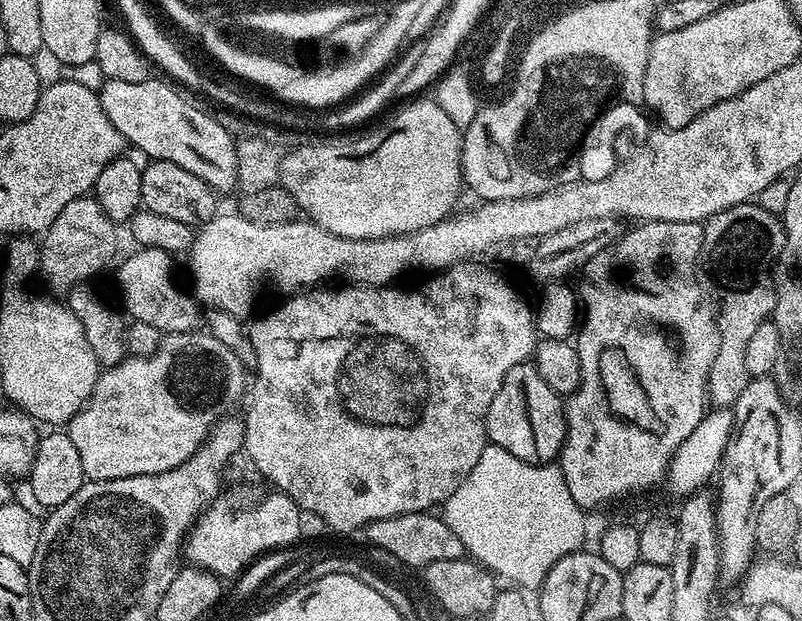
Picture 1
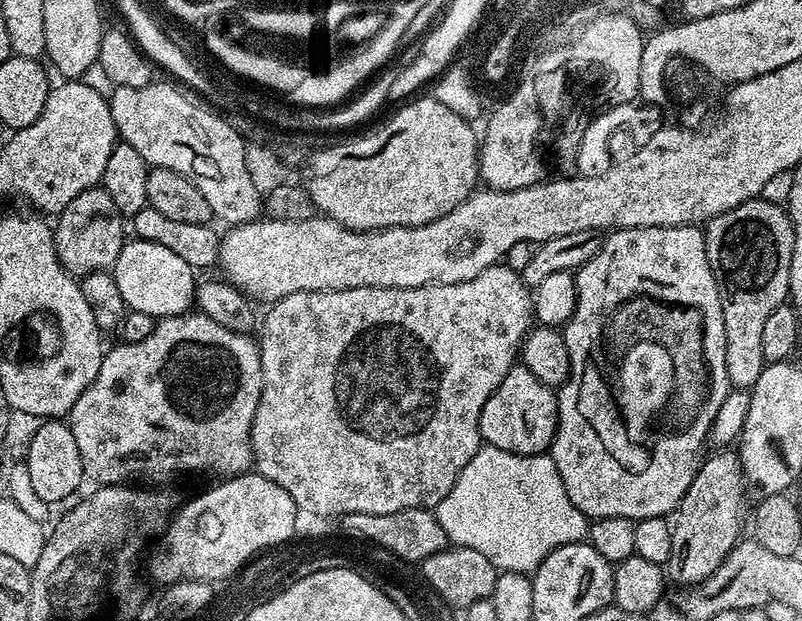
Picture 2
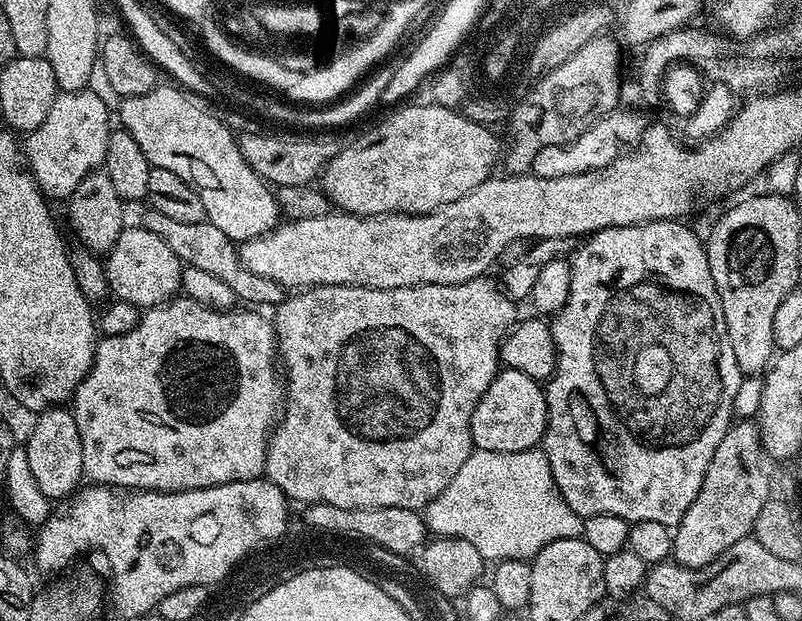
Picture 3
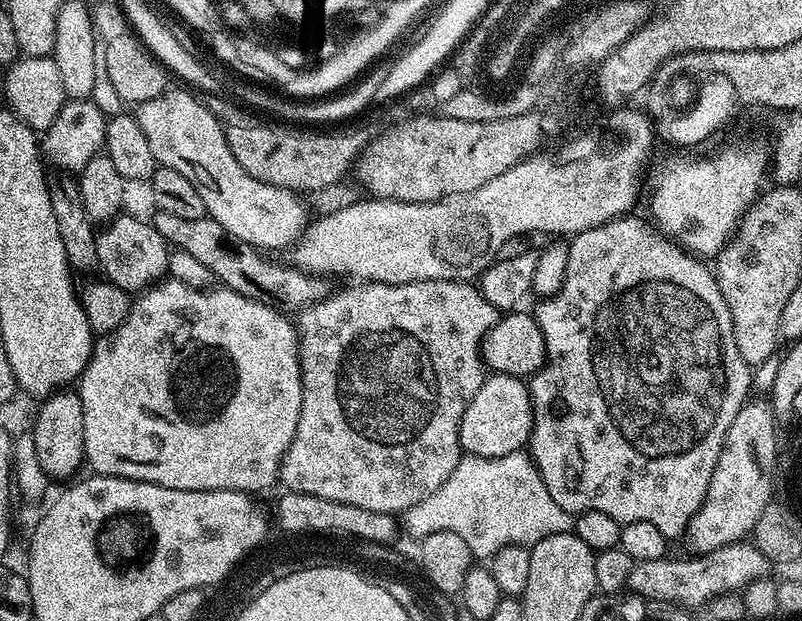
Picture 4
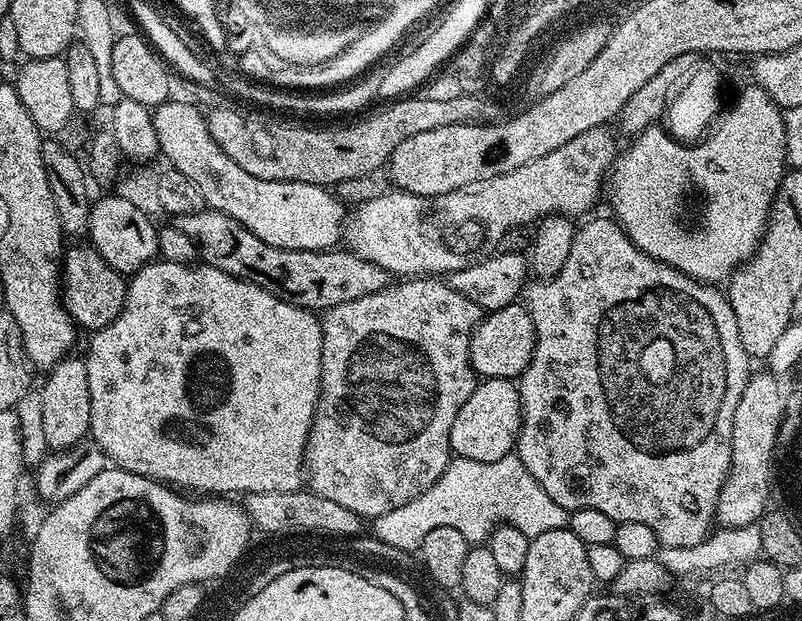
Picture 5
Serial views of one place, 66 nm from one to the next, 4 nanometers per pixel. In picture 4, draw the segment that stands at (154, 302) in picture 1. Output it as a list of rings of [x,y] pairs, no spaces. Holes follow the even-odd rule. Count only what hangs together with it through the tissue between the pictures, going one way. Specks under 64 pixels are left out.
[[[119,214],[99,229],[96,253],[100,263],[99,271],[111,284],[130,294],[139,294],[167,273],[170,245],[147,219],[139,220],[136,216]]]

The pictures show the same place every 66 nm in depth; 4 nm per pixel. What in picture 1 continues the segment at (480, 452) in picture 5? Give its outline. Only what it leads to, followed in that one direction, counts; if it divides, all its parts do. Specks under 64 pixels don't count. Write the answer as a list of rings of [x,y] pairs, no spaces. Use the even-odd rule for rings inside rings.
[[[524,361],[514,366],[506,378],[503,379],[502,387],[498,394],[494,396],[489,410],[487,410],[487,432],[489,441],[498,445],[499,448],[514,454],[519,460],[526,461],[528,464],[545,464],[555,461],[559,457],[559,452],[564,445],[564,438],[567,432],[564,416],[563,397],[542,381],[538,374],[535,363]]]

